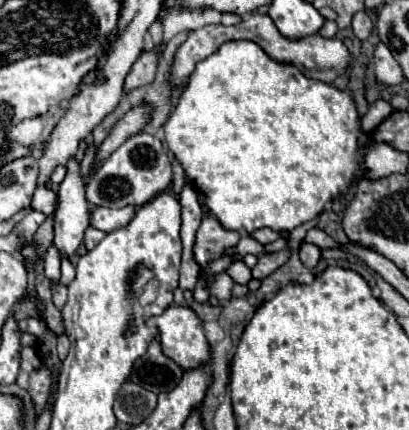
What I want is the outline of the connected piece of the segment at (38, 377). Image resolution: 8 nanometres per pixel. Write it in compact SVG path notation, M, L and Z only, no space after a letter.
M41 368L29 376L29 392L35 402L37 412L41 412L45 406L45 400L49 396L49 386L51 386L51 374L45 368Z

